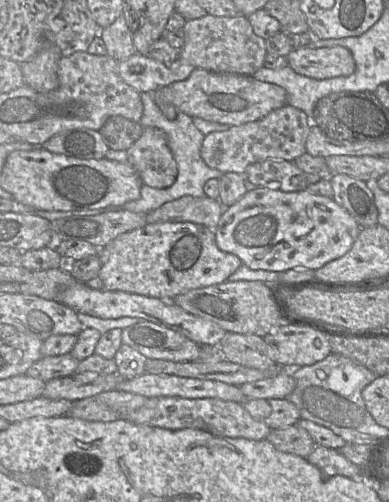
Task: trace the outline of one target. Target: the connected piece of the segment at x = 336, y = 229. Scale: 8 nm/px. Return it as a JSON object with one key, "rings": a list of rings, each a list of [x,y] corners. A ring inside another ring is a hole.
{"rings":[[[256,187],[225,208],[214,229],[216,244],[240,258],[253,270],[273,272],[289,269],[317,270],[345,255],[361,227],[333,198],[315,195],[308,189],[283,192],[276,187]]]}

